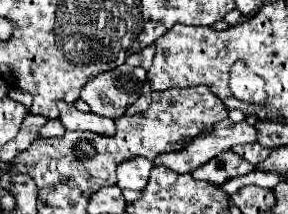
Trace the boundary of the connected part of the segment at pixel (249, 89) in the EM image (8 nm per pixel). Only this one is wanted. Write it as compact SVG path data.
M237 61L233 65L229 85L231 85L231 91L237 99L251 103L251 105L259 105L259 107L267 105L267 93L265 93L263 77L259 77L251 69L247 69L247 65L243 65L243 61Z

